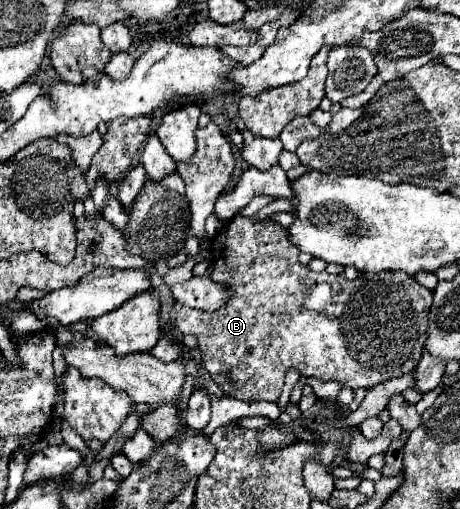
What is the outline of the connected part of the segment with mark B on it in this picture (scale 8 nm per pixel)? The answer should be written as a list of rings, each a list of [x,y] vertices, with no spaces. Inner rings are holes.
[[[236,214],[212,240],[210,246],[210,262],[212,262],[212,274],[210,278],[214,278],[214,282],[222,284],[226,290],[230,290],[230,298],[216,310],[216,312],[204,312],[204,310],[196,310],[196,308],[178,308],[176,312],[176,326],[180,330],[180,334],[194,334],[202,352],[202,360],[204,360],[204,368],[210,372],[212,380],[226,392],[226,396],[232,396],[236,400],[244,400],[244,402],[274,402],[278,400],[282,388],[284,388],[284,378],[288,374],[288,370],[298,370],[302,376],[314,376],[322,382],[328,380],[338,380],[348,388],[372,388],[384,380],[390,378],[398,378],[410,370],[416,368],[418,360],[422,358],[422,348],[424,348],[424,340],[426,340],[426,324],[428,324],[428,310],[432,304],[432,292],[426,290],[424,286],[420,286],[412,276],[406,276],[404,272],[376,272],[376,274],[360,274],[356,280],[346,280],[344,274],[332,276],[326,274],[326,271],[316,274],[312,272],[308,266],[302,266],[298,262],[298,246],[292,244],[290,234],[274,220],[264,218],[264,220],[254,220],[250,216],[242,216]]]

